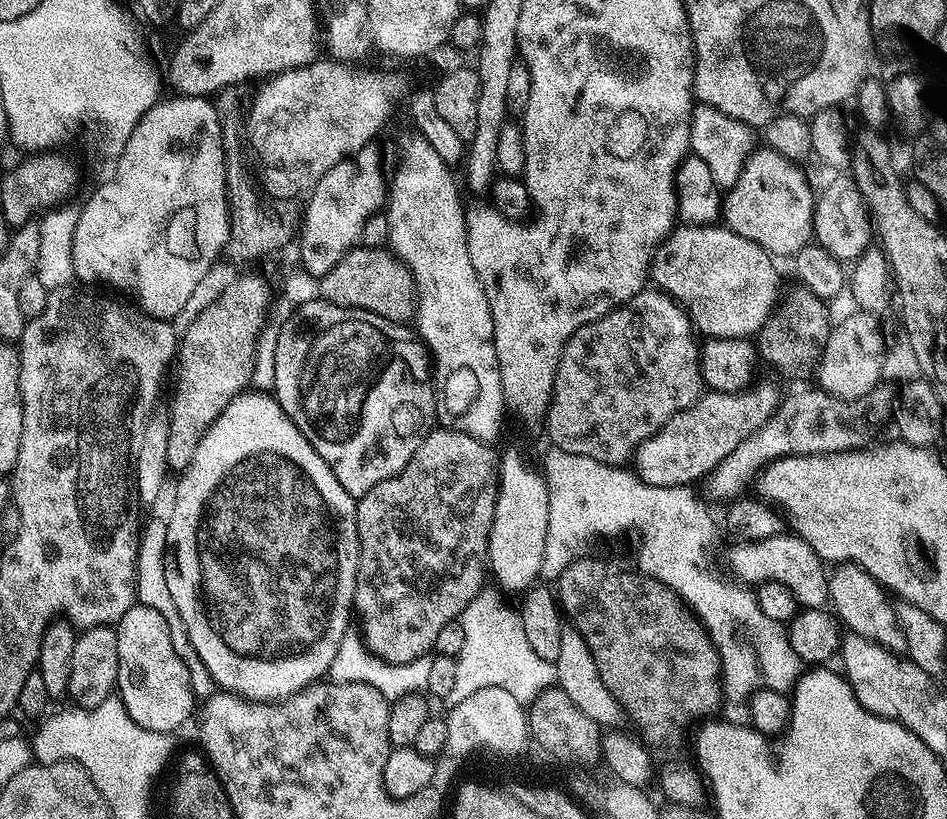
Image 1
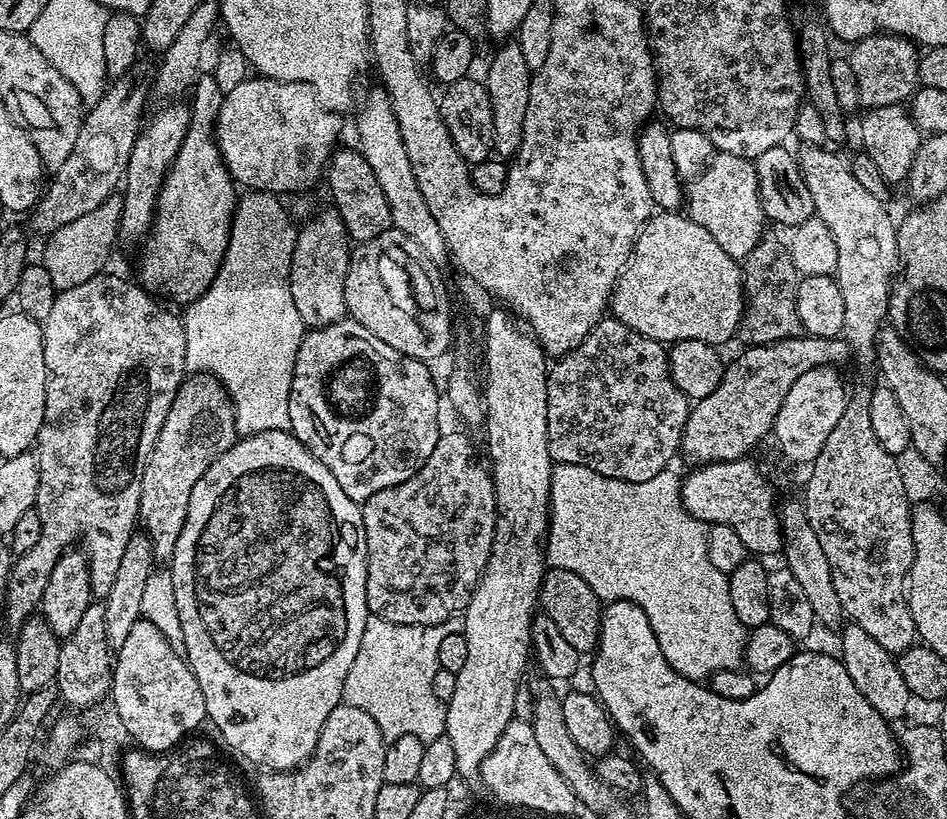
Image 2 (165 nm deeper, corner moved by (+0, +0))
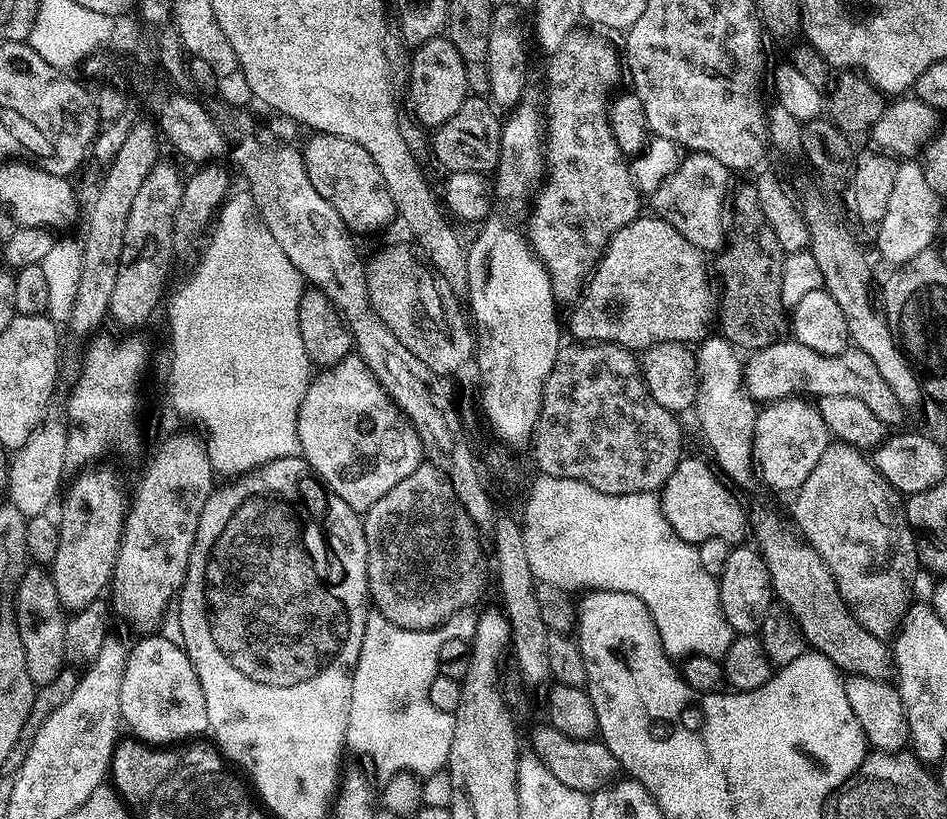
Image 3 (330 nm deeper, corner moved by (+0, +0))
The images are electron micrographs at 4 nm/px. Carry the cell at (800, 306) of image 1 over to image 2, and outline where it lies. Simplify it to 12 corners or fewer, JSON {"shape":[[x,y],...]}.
{"shape":[[762,238],[742,261],[741,345],[804,332],[802,279],[782,239]]}

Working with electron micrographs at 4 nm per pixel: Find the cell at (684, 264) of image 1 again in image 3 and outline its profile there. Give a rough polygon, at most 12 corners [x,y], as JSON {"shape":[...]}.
{"shape":[[641,214],[566,316],[582,344],[709,331],[705,253]]}

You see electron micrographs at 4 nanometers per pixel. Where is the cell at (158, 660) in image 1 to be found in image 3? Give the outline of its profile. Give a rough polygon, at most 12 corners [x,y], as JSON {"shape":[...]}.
{"shape":[[183,647],[128,653],[121,721],[145,745],[203,737],[206,698]]}

